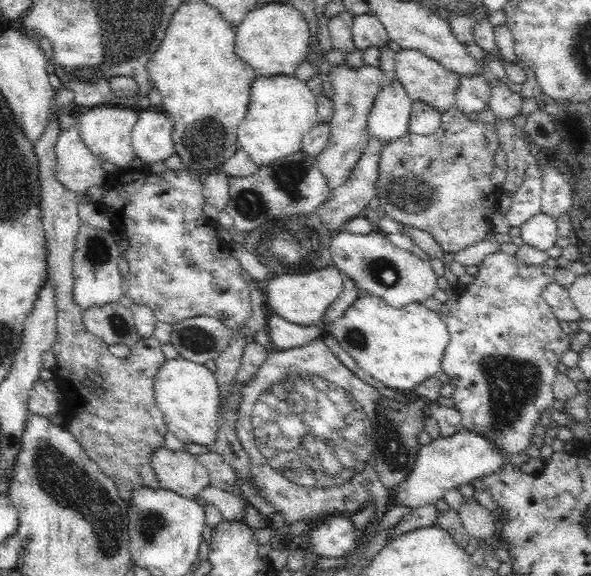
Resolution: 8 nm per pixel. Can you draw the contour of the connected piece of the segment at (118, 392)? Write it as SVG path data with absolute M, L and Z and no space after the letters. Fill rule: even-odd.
M61 87L53 94L55 115L52 115L44 134L34 143L40 180L42 226L48 250L48 271L55 285L57 333L51 346L56 358L52 368L54 380L60 388L62 411L69 427L87 455L98 463L117 487L120 498L130 506L134 490L140 486L150 490L159 488L150 466L153 450L163 446L169 432L162 411L155 401L153 384L160 366L167 361L162 342L152 337L142 337L132 349L132 355L119 359L108 351L108 345L87 330L83 312L74 304L72 255L80 228L79 198L62 187L55 176L56 142L60 135L60 110L73 102L73 92ZM68 416L71 416L68 419Z

